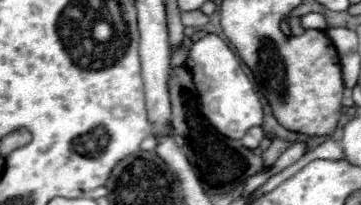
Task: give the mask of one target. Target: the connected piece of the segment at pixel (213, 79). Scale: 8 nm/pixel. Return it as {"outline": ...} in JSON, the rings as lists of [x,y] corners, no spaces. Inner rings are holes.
{"outline":[[[209,33],[199,41],[195,41],[189,47],[185,67],[189,67],[193,83],[197,83],[197,93],[201,95],[203,103],[203,115],[219,133],[223,133],[229,139],[241,139],[251,127],[261,125],[263,121],[261,101],[253,91],[249,77],[241,69],[239,57],[221,37]]]}

